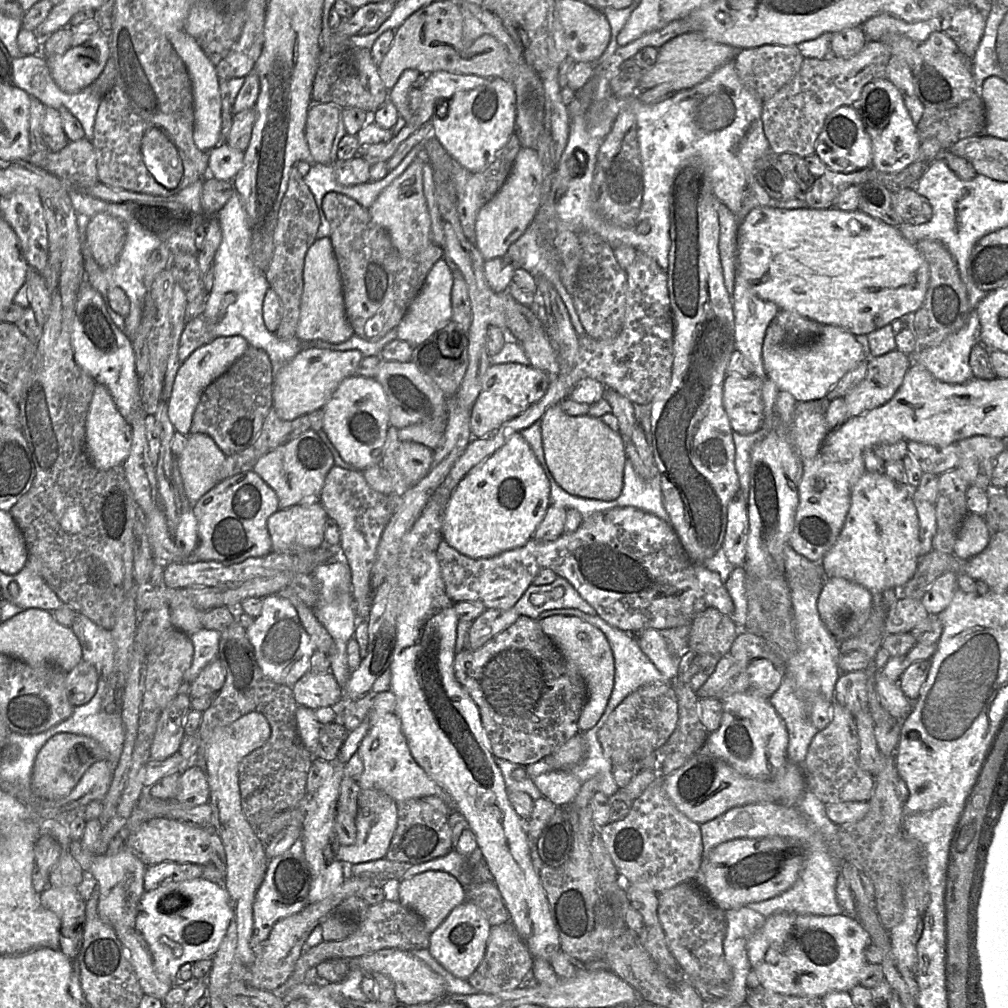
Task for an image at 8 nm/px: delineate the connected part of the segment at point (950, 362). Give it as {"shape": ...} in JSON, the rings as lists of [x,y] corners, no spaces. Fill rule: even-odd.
{"shape":[[[970,275],[967,277],[969,282],[966,283],[966,288],[970,304],[970,315],[967,323],[956,333],[949,335],[941,344],[924,350],[918,350],[914,355],[908,355],[912,363],[917,362],[922,364],[936,379],[950,384],[962,384],[974,377],[969,365],[969,356],[972,347],[978,343],[980,336],[980,322],[976,307],[989,293],[977,288],[971,280]]]}

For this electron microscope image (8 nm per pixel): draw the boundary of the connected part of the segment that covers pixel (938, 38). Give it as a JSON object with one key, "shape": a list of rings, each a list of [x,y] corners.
{"shape":[[[941,31],[917,43],[917,63],[911,68],[916,96],[925,107],[947,109],[966,100],[975,91],[972,59],[962,53],[955,42]]]}

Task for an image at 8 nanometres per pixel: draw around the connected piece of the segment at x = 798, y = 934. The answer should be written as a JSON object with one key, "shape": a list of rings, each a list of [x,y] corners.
{"shape":[[[779,913],[767,917],[764,925],[750,937],[747,954],[751,969],[766,990],[786,996],[822,998],[832,992],[850,992],[859,985],[860,973],[867,964],[864,951],[870,944],[869,934],[857,919],[844,915]]]}

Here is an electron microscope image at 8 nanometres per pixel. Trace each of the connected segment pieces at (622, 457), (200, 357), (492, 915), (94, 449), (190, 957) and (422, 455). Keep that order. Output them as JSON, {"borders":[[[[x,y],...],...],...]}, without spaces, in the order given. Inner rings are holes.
{"borders":[[[[559,403],[550,406],[540,421],[545,461],[560,487],[585,498],[614,500],[620,495],[628,457],[625,455],[625,442],[619,431],[612,430],[600,419],[589,415],[570,416],[561,409]]],[[[242,336],[216,337],[196,349],[181,363],[168,401],[168,416],[175,431],[189,435],[192,417],[203,391],[223,375],[248,348],[249,344]]],[[[477,848],[470,855],[462,855],[456,849],[452,849],[448,854],[434,858],[432,860],[411,865],[399,880],[411,878],[426,871],[443,871],[452,875],[463,887],[465,898],[481,909],[491,926],[497,926],[509,922],[509,914],[503,899],[493,882],[493,876],[488,865]]],[[[96,383],[85,424],[85,446],[91,463],[99,470],[122,466],[129,455],[131,443],[131,426],[120,414],[107,388]]],[[[203,877],[181,882],[162,883],[155,889],[145,891],[140,899],[135,920],[135,928],[141,933],[149,946],[156,972],[167,977],[172,987],[182,982],[177,980],[179,968],[185,963],[194,963],[203,959],[211,959],[218,950],[232,918],[232,908],[229,895],[224,885],[210,882]],[[180,896],[182,905],[171,911],[166,909],[171,897]]],[[[402,441],[396,450],[395,460],[405,484],[412,487],[428,473],[433,450],[420,443]]]]}

